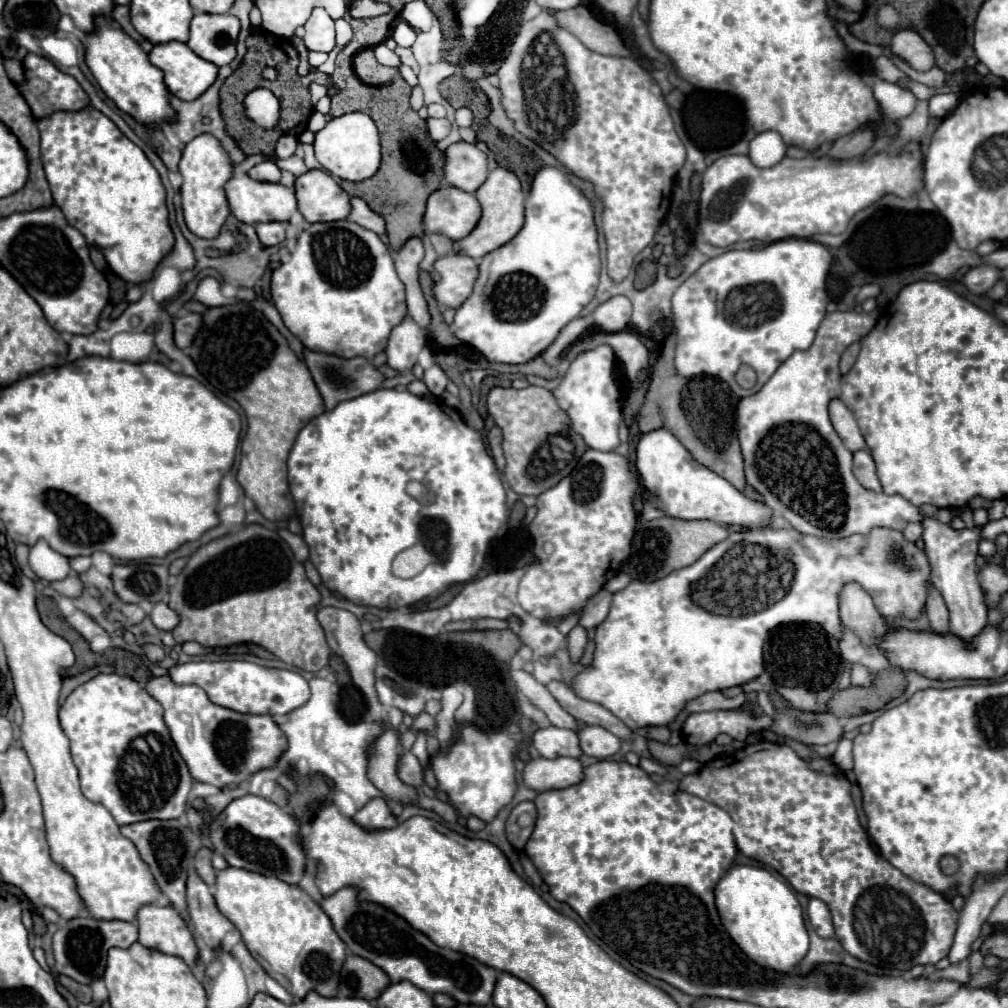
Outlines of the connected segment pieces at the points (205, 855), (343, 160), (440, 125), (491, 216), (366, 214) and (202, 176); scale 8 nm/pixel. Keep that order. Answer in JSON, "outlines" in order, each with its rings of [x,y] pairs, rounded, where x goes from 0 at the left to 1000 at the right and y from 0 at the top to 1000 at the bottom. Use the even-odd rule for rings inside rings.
{"outlines":[[[[200,840],[200,842],[194,846],[194,850],[192,850],[192,862],[194,862],[196,870],[198,870],[204,878],[212,878],[212,872],[214,872],[214,864],[212,864],[212,860],[210,860],[210,856],[208,856],[208,850],[210,850],[210,844],[204,842],[204,840]]],[[[345,112],[339,116],[329,116],[323,126],[313,132],[312,150],[313,158],[327,174],[351,182],[367,178],[377,166],[377,136],[371,120],[363,112]]],[[[425,118],[425,134],[433,142],[446,132],[446,120],[442,118]]],[[[492,166],[490,170],[486,170],[486,174],[478,182],[478,186],[472,189],[472,197],[478,205],[476,221],[470,225],[470,229],[466,233],[448,241],[448,251],[460,251],[464,255],[476,257],[482,251],[504,241],[516,229],[516,225],[520,221],[520,189],[516,186],[514,176],[508,170]]],[[[349,195],[347,197],[349,209],[345,213],[345,217],[349,217],[349,221],[355,221],[361,227],[367,227],[371,231],[381,231],[381,217],[371,211],[357,195]]],[[[202,132],[202,134],[196,134],[194,138],[190,138],[183,146],[177,168],[183,176],[183,182],[179,186],[179,195],[181,195],[181,209],[183,209],[183,219],[185,219],[187,227],[198,237],[216,235],[218,225],[222,223],[224,215],[228,213],[226,199],[222,193],[222,182],[230,176],[230,160],[226,158],[218,140],[214,136]]]]}

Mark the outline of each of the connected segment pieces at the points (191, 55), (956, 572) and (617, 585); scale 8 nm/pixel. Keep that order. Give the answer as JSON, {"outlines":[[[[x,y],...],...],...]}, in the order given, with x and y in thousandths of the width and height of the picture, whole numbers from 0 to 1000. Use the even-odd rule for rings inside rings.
{"outlines":[[[[167,41],[153,45],[149,51],[149,63],[163,72],[167,90],[183,100],[198,96],[214,78],[216,66],[196,57],[185,43]]],[[[925,513],[917,515],[915,521],[917,521],[915,535],[919,551],[925,561],[925,580],[933,586],[942,606],[942,628],[962,640],[966,632],[972,630],[972,626],[978,622],[978,608],[980,608],[974,584],[968,576],[968,559],[966,559],[974,523],[964,523],[964,525],[958,523],[948,527],[942,521],[937,521]]],[[[613,568],[613,570],[607,572],[599,582],[601,582],[605,588],[609,588],[609,586],[619,584],[623,578],[625,578],[625,570],[623,570],[623,568]]]]}

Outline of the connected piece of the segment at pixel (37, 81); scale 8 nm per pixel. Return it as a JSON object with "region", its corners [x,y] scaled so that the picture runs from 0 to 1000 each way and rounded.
{"region":[[[28,53],[26,59],[24,59],[24,76],[26,76],[24,82],[18,88],[24,94],[24,98],[28,100],[36,118],[48,116],[52,110],[79,110],[85,104],[89,104],[89,98],[83,92],[83,88],[77,84],[77,80],[73,76],[62,72],[60,68],[56,68],[44,57]]]}

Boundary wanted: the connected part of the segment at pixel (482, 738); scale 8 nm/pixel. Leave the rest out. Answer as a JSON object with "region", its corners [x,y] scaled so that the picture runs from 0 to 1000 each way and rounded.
{"region":[[[458,719],[454,735],[442,749],[431,749],[429,761],[437,779],[437,785],[446,789],[448,799],[458,811],[472,809],[478,814],[488,814],[492,807],[508,793],[512,785],[510,773],[510,749],[512,735],[500,727],[478,727],[470,719]]]}

